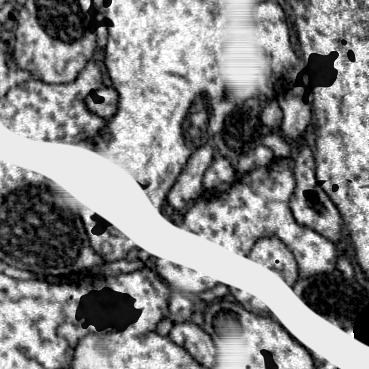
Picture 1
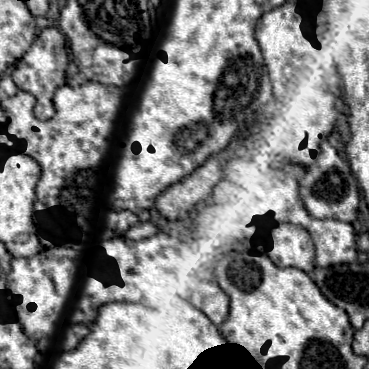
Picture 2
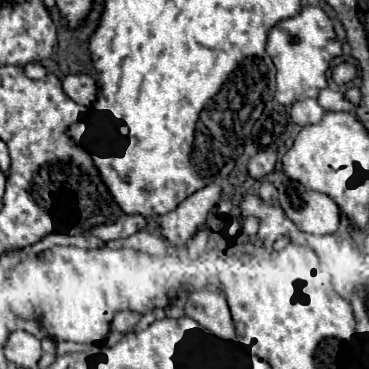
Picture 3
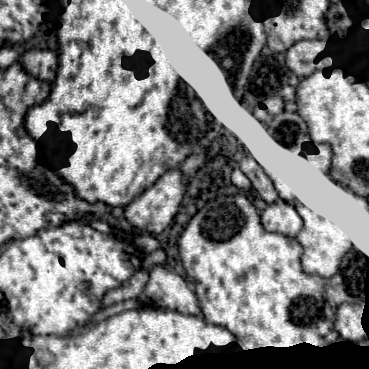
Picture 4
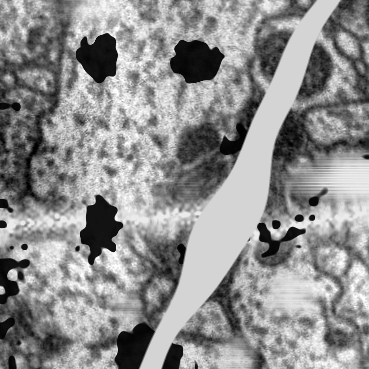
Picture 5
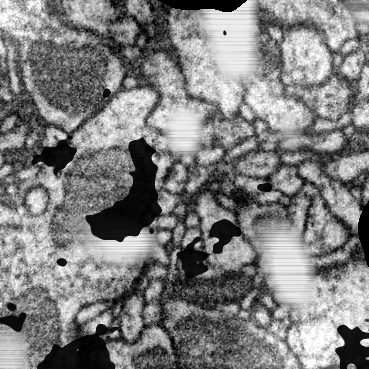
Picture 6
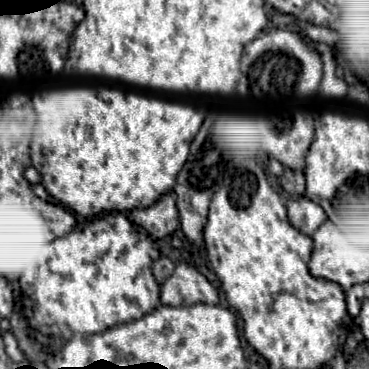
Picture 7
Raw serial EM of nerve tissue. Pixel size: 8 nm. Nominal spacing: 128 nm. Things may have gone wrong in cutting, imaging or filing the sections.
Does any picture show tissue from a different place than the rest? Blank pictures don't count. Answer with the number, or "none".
6

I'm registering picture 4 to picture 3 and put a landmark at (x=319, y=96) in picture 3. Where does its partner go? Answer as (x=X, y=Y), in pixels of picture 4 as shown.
(x=312, y=41)

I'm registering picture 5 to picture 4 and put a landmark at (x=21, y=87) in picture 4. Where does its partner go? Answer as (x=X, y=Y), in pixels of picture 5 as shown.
(x=36, y=98)

